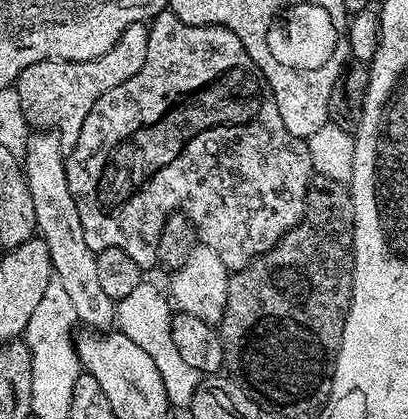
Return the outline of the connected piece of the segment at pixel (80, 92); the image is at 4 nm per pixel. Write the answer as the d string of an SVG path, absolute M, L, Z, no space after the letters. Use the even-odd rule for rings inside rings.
M134 23L100 57L92 61L36 61L36 65L28 65L24 73L20 73L16 90L20 97L20 109L24 113L27 124L31 128L49 131L58 137L63 148L76 145L76 137L80 137L80 129L84 125L84 117L92 113L92 105L100 101L100 97L108 89L116 89L116 85L124 85L128 77L136 77L140 73L140 65L144 65L144 57L148 57L148 33L146 23Z

